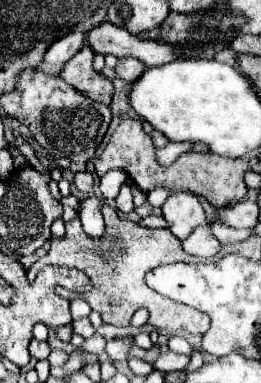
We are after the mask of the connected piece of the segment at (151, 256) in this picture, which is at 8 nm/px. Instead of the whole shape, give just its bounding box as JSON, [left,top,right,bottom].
[27,204,211,334]

